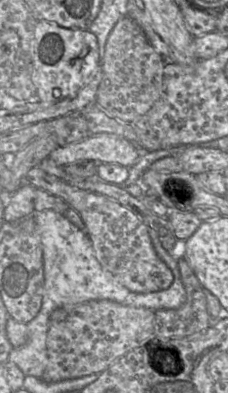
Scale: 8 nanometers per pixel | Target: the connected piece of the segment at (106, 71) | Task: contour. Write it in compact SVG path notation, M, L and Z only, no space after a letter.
M123 16L106 42L96 104L111 117L133 123L145 115L160 97L164 67L164 58L151 46L140 26L129 16Z

